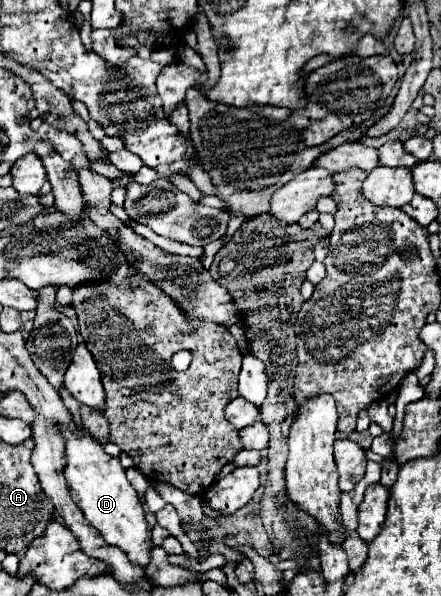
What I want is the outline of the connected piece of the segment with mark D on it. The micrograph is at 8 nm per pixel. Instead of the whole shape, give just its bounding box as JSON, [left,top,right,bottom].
[57,427,151,567]

